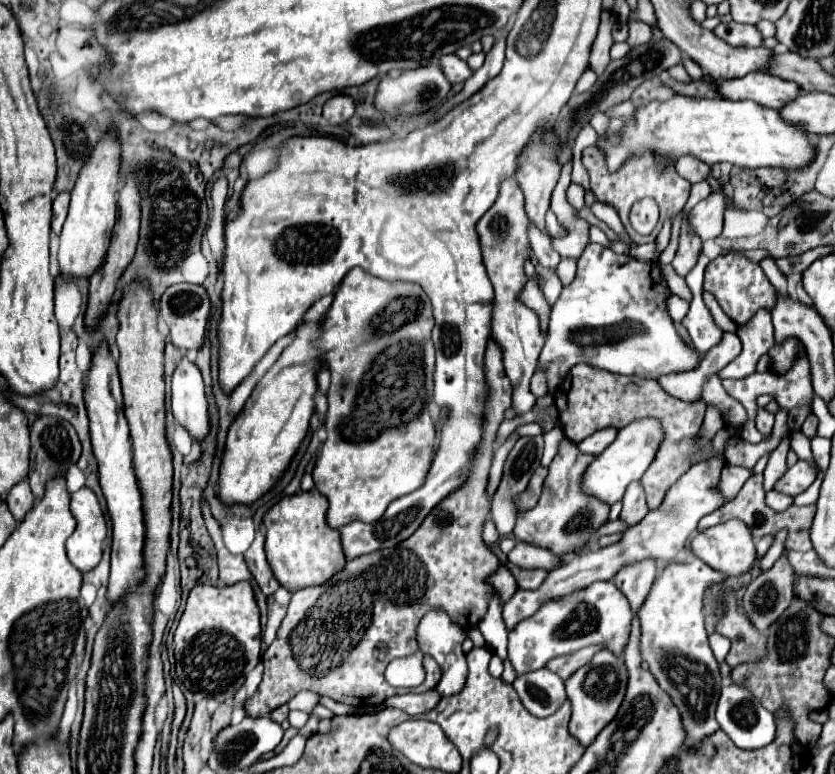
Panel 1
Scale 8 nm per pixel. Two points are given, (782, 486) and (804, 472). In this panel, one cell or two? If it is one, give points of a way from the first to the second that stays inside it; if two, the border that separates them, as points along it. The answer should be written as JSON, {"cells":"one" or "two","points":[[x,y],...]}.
{"cells":"one","points":[[793,486],[797,477]]}

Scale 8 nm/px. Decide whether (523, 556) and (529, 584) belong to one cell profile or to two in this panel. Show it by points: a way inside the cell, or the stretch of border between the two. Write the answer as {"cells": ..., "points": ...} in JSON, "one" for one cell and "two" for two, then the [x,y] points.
{"cells":"two","points":[[508,559],[512,563],[515,563],[517,566],[520,566],[521,568],[545,569],[548,571]]}

